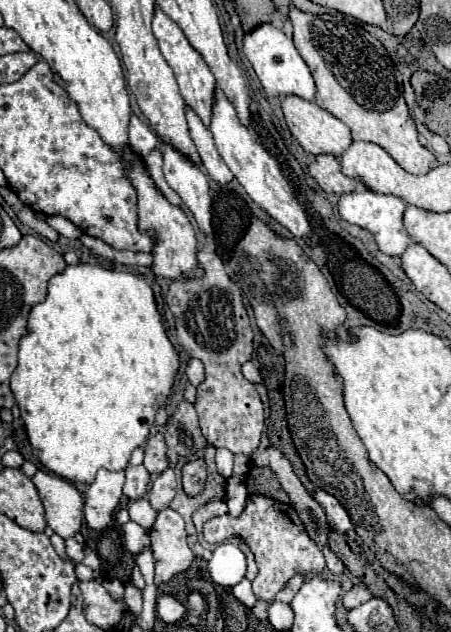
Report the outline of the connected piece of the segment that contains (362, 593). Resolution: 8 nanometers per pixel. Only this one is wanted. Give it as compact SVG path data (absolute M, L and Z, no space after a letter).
M355 585L351 591L347 591L341 601L343 601L343 607L345 609L353 609L353 607L359 607L363 603L367 603L373 595L369 593L369 589L365 585Z

